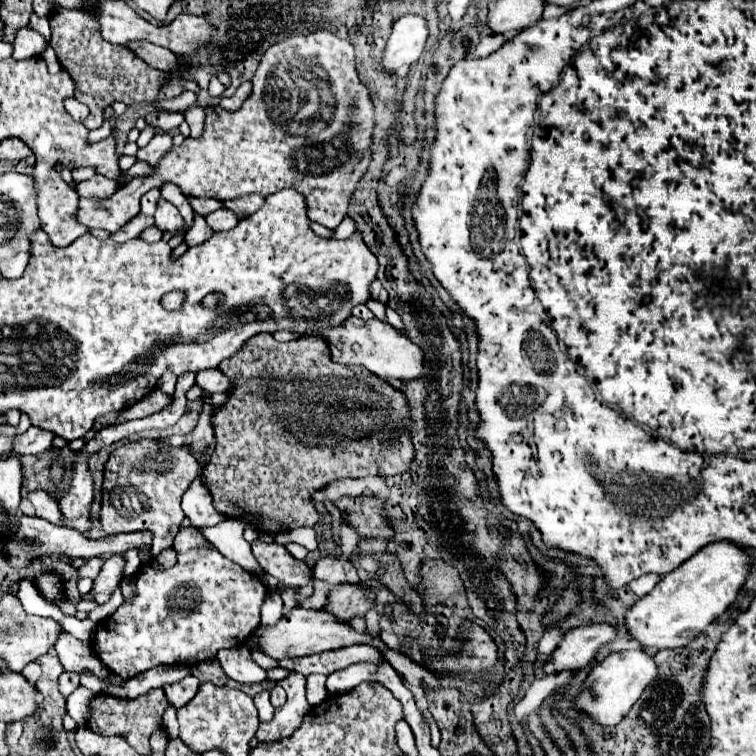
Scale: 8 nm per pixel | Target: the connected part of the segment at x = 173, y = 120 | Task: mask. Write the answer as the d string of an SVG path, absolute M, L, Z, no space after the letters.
M156 111L156 123L154 127L160 131L172 131L174 127L178 127L184 121L182 113L166 113L166 111Z

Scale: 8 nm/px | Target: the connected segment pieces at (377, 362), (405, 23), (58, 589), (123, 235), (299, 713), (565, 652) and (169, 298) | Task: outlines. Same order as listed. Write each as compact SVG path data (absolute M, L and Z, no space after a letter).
M350 317L346 319L346 323L334 327L334 331L320 331L320 335L328 339L330 353L336 363L364 365L368 371L386 379L394 387L402 387L402 383L422 377L424 351L400 331L386 323L380 323L378 319L362 321L358 317Z
M404 15L394 23L394 31L384 51L384 69L396 73L402 65L412 65L424 51L428 25L422 15Z
M42 571L36 579L34 579L34 587L36 591L40 591L40 595L48 601L48 603L68 603L66 595L64 595L64 581L62 575L58 575L56 571Z
M140 213L140 215L136 215L134 219L130 219L130 221L126 223L126 227L122 227L120 231L116 231L116 233L112 235L112 239L118 241L118 243L132 241L132 239L136 239L136 237L138 237L146 227L150 227L150 225L154 225L154 219Z
M290 671L290 675L286 679L282 679L280 685L288 693L288 701L284 707L276 709L274 721L260 723L260 727L256 731L258 741L274 741L274 739L292 735L292 731L298 727L298 723L302 723L304 715L310 709L310 705L306 701L306 691L304 691L306 675L302 675L298 671Z
M594 623L586 627L570 629L562 643L558 645L554 657L544 665L544 671L564 671L564 669L584 669L596 657L596 653L612 643L618 635L618 627L610 623Z
M170 291L162 297L162 305L166 307L166 311L180 311L180 307L184 305L186 293L184 291Z

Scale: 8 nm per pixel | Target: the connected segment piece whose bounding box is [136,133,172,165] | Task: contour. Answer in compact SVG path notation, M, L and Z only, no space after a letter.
M158 133L158 135L154 135L154 139L146 147L142 147L136 153L136 157L142 161L148 161L150 165L156 165L170 149L172 149L172 135Z

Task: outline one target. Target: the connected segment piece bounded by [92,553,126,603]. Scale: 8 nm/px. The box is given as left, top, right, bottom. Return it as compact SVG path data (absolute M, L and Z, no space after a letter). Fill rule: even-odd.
M120 553L106 559L106 563L92 587L96 603L106 603L112 597L112 593L118 589L120 581L124 579L124 565L126 565L126 559Z

